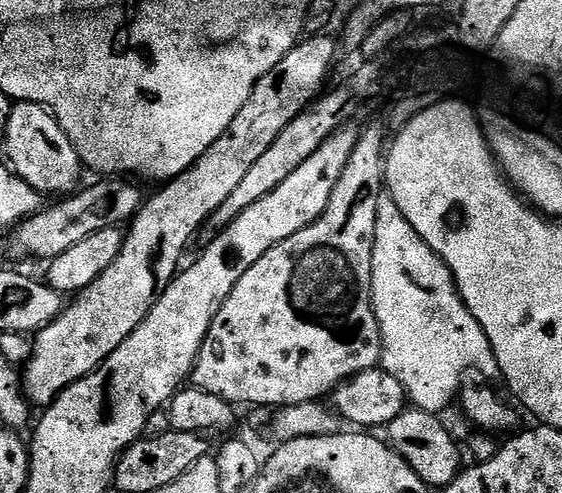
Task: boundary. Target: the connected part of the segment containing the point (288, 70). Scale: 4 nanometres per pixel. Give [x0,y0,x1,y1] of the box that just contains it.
[20,35,340,406]

